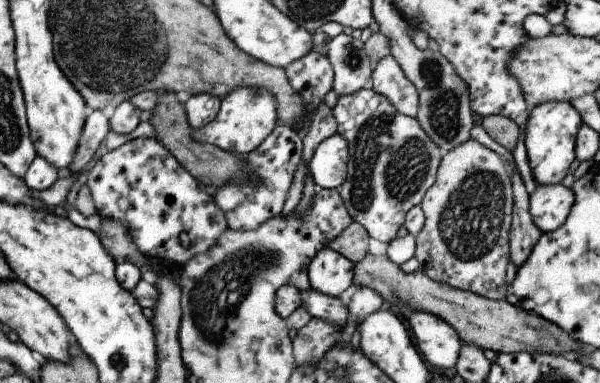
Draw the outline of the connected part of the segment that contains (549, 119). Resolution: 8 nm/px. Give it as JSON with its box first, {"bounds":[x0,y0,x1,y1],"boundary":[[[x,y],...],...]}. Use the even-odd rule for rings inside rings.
{"bounds":[524,102,582,185],"boundary":[[[544,102],[531,109],[526,122],[524,143],[529,166],[538,185],[560,184],[569,174],[570,164],[577,158],[576,134],[582,124],[580,115],[569,102]]]}

